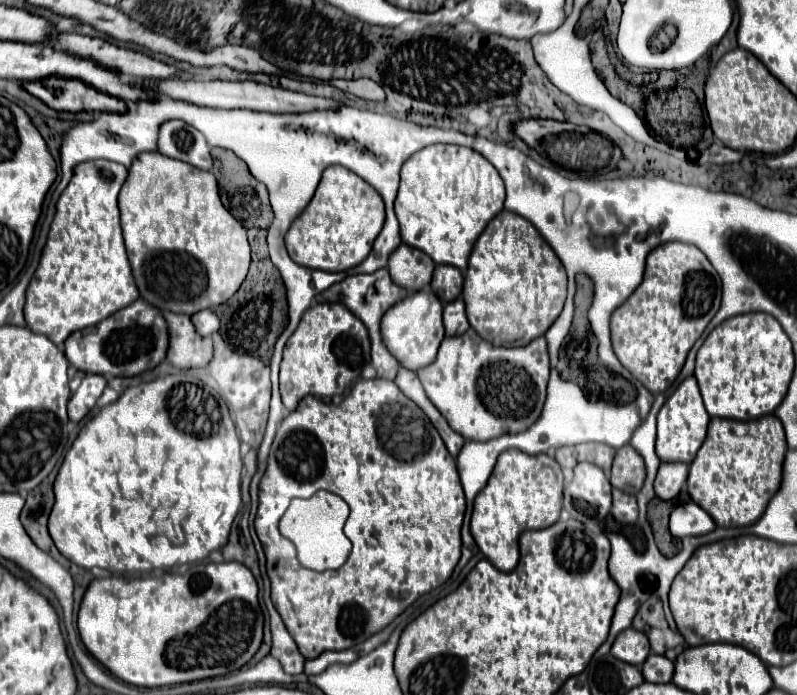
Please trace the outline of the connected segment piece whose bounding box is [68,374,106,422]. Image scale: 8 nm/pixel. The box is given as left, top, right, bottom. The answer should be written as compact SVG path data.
M86 374L78 390L72 394L68 402L68 418L72 422L80 422L96 404L96 400L102 396L102 390L106 386L106 378L98 374Z

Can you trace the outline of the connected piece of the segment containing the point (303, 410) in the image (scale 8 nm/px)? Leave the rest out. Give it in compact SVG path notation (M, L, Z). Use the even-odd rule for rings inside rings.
M372 378L372 380L358 380L352 386L352 392L346 396L346 400L342 400L340 404L324 404L322 400L314 398L314 396L306 396L300 400L300 404L296 406L296 410L292 410L282 424L276 430L272 448L270 448L270 456L268 456L268 466L266 472L260 480L260 492L258 492L260 504L258 504L258 514L254 520L254 528L256 534L262 542L264 554L266 554L266 570L268 570L268 578L272 584L272 602L276 606L276 610L280 612L290 636L294 638L300 654L304 658L316 658L318 654L322 654L324 650L346 650L352 648L360 642L364 642L366 638L370 638L372 634L376 634L378 630L382 630L384 626L388 626L398 614L402 614L414 600L418 600L422 594L438 588L442 582L446 582L454 570L454 566L460 560L460 528L462 528L462 520L464 520L464 512L466 512L466 502L464 502L464 492L460 490L460 480L458 480L458 470L456 470L456 462L454 458L448 454L440 434L436 432L436 428L432 426L432 422L428 420L428 416L410 400L406 398L398 386L392 380L386 378ZM318 490L328 490L338 494L340 498L344 498L350 506L350 516L348 516L348 538L352 542L352 554L348 558L348 562L340 568L340 570L326 570L326 572L314 572L308 570L304 566L300 566L294 546L282 538L282 534L278 534L278 520L284 514L284 510L288 508L292 498L308 498L312 494L316 494Z

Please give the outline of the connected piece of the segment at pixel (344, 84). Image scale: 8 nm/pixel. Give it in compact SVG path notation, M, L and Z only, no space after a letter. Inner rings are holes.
M360 78L360 80L334 80L332 82L336 88L350 92L362 100L384 100L384 90L380 84L368 80L368 78Z

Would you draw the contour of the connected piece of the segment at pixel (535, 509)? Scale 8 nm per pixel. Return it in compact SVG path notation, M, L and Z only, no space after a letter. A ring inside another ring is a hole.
M506 450L488 478L488 484L474 500L470 532L482 554L502 572L518 564L518 536L524 530L546 528L558 520L562 508L564 476L558 462L548 454L528 456L520 450Z

